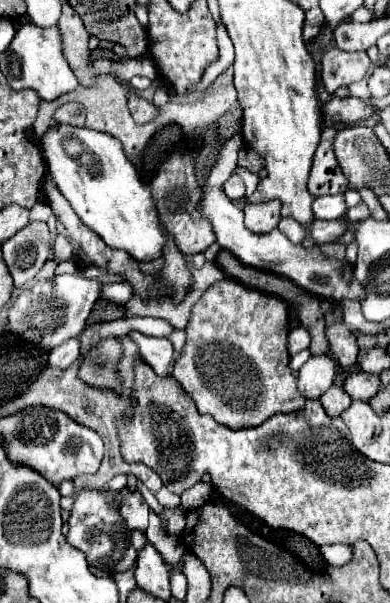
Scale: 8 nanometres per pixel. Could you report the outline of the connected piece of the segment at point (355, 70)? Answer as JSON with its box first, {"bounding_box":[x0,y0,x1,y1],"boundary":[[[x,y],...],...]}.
{"bounding_box":[320,48,370,94],"boundary":[[[330,48],[322,56],[322,72],[320,80],[326,92],[334,94],[340,86],[350,86],[364,78],[370,66],[370,58],[366,52],[344,52],[338,48]]]}

